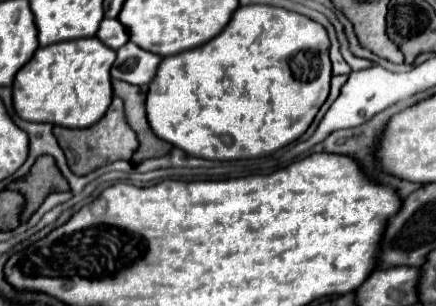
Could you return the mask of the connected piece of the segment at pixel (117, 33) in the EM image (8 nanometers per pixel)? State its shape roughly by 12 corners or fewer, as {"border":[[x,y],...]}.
{"border":[[103,19],[97,37],[111,49],[129,41],[119,19]]}

